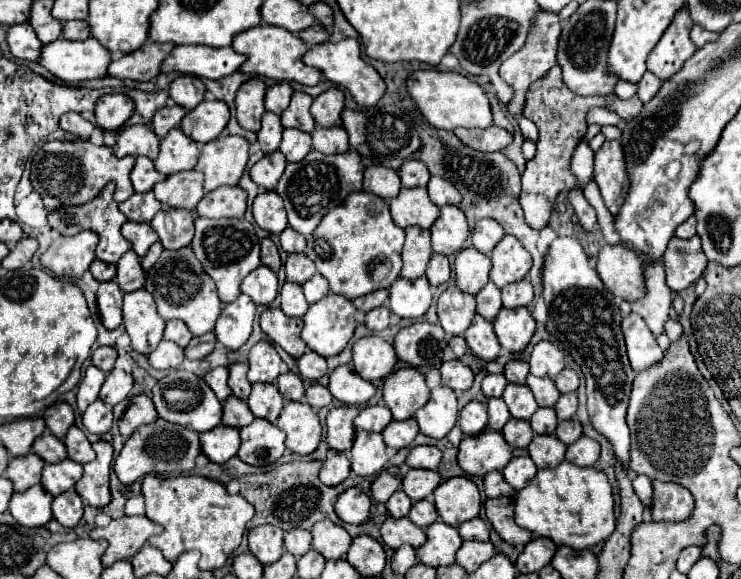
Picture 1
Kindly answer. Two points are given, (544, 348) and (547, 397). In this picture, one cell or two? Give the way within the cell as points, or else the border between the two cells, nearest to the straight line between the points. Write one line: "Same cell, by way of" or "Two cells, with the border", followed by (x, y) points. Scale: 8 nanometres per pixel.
Two cells, with the border (530, 373), (534, 374), (535, 376), (554, 379)

